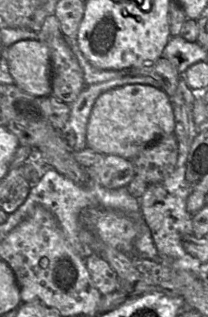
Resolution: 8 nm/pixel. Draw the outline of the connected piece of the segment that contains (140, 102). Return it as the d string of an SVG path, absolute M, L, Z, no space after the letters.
M129 84L102 93L93 105L87 125L87 147L103 155L132 159L161 137L173 134L174 112L171 98L159 88Z

